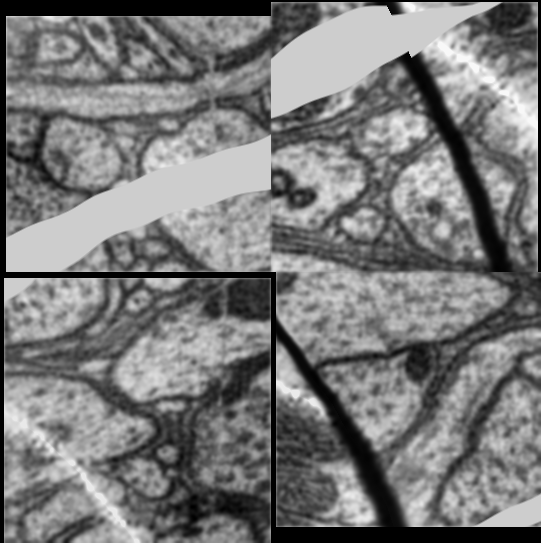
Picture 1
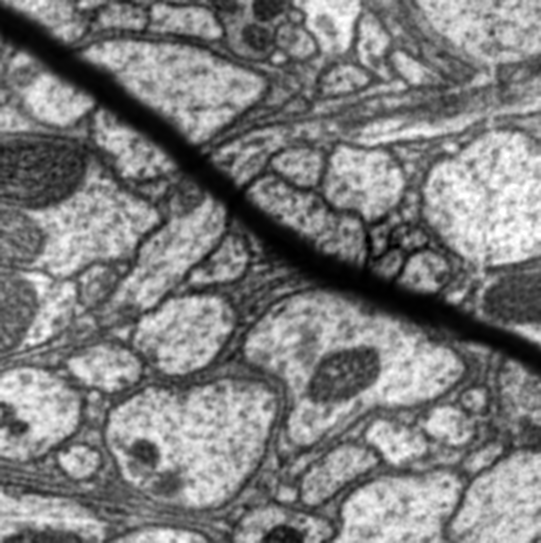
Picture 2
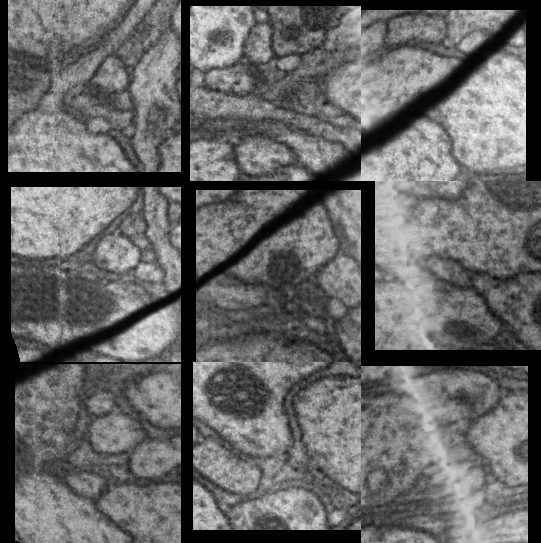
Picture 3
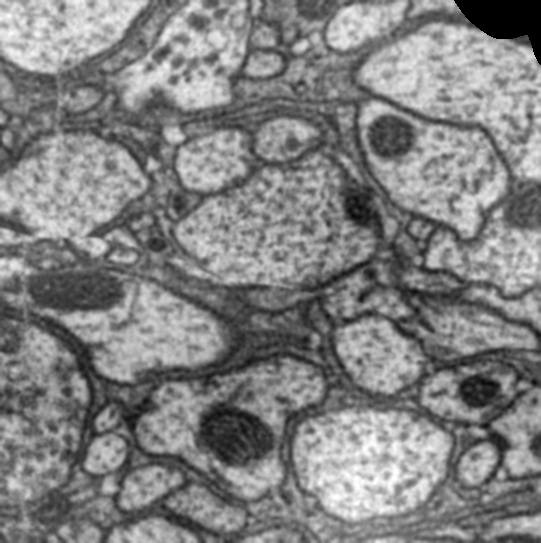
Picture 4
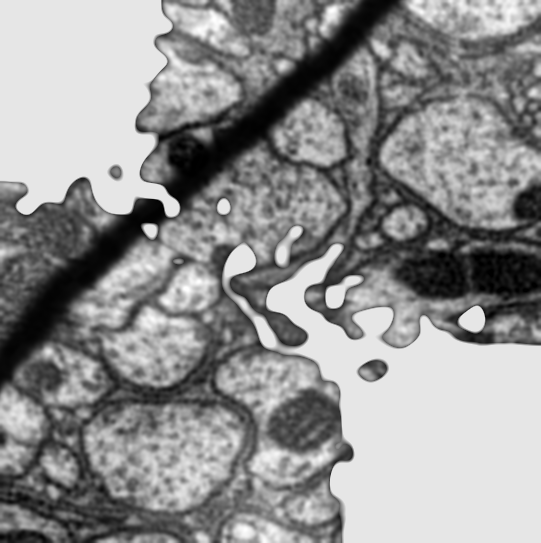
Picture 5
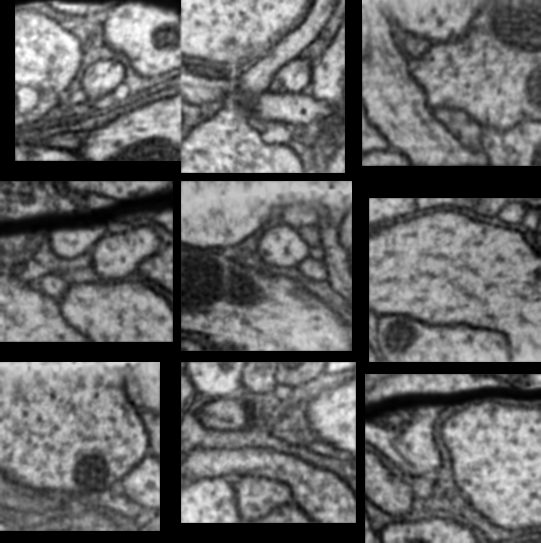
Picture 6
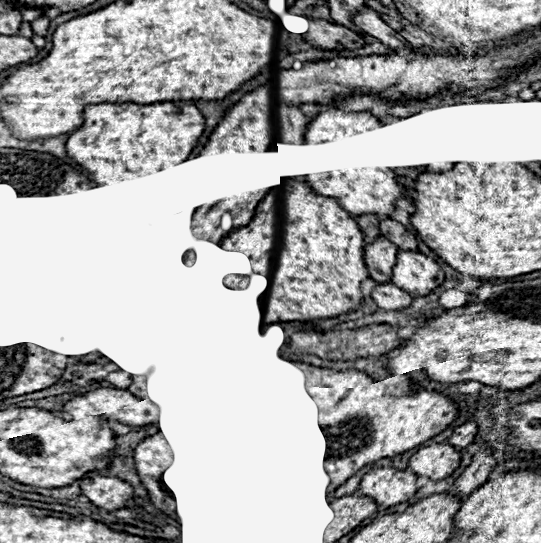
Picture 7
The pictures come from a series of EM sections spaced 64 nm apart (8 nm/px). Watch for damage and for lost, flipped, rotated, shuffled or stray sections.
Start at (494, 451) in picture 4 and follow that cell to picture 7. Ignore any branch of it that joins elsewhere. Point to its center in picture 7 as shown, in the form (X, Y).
(109, 493)

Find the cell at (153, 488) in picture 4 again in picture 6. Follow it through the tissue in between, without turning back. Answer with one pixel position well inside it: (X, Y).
(113, 258)

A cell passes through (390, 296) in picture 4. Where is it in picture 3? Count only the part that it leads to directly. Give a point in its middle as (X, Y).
(340, 278)

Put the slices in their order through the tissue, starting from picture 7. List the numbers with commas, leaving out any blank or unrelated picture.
7, 2, 1, 6, 3, 5, 4

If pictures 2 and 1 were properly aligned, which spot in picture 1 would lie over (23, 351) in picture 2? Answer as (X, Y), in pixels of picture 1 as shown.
(320, 122)

